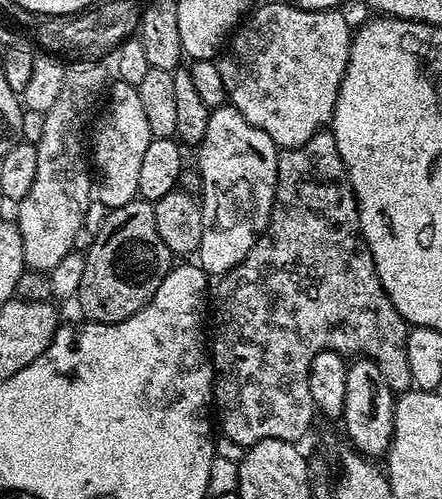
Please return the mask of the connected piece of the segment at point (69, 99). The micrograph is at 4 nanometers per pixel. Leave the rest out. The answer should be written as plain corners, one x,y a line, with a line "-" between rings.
93,60
74,62
64,74
64,86
60,90
52,110
45,112
43,134
36,150
36,178
32,190
17,201
16,223
24,242
24,258
27,269
49,274
69,252
75,251
78,235
86,224
86,215
92,204
92,168
88,163
88,129
108,92
108,77
101,63

